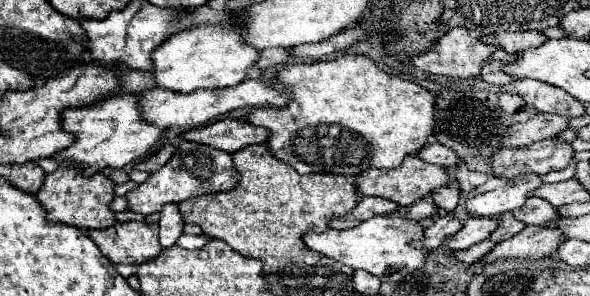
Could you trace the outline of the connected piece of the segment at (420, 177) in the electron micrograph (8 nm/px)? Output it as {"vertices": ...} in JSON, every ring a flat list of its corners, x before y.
{"vertices":[[416,155,412,157,406,157,404,163,396,169,368,169,364,173,360,173,354,183,358,187,358,193,362,195,378,195,378,197,386,197,390,201,396,201,398,205,412,205,414,201,426,197,428,193,432,193,434,189,438,187,446,187,450,185,450,175,446,171,446,167,438,167,438,165,432,165,432,163,426,163,422,159,418,159]]}

